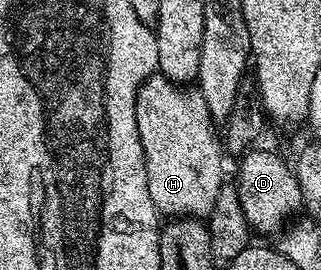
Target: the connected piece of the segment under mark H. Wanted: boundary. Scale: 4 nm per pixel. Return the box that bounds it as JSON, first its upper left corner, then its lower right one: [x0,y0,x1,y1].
[135,72,225,219]

